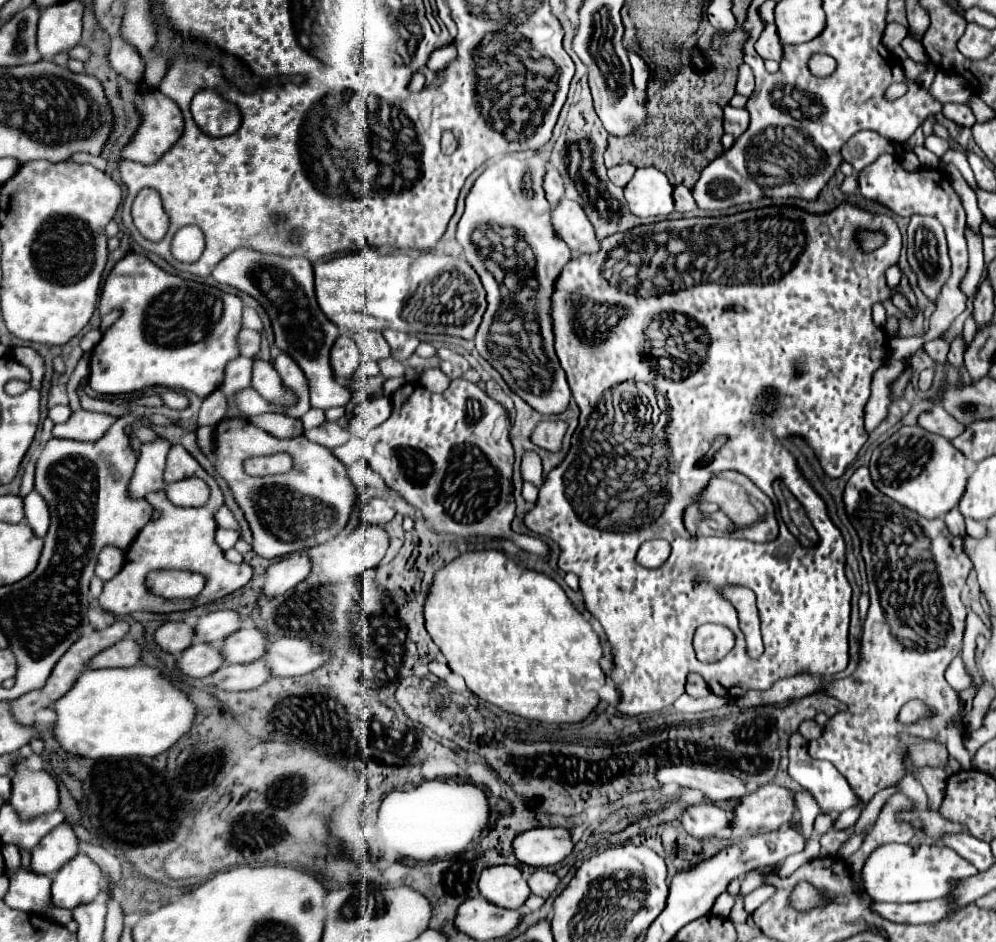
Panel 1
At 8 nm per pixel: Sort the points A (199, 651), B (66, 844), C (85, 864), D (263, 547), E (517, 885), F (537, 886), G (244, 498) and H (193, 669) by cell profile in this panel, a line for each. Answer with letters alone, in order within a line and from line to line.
A H
B
C
D G
E
F

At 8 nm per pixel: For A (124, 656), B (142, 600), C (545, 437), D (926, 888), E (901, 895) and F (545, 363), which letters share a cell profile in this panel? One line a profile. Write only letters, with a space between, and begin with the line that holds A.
A
B
C
D E
F

